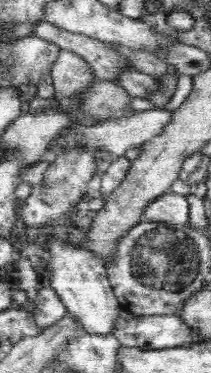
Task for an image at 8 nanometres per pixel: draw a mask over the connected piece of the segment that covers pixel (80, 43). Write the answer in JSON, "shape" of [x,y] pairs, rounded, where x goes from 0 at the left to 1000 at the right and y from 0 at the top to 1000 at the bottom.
{"shape":[[[180,51],[152,72],[152,88],[171,91],[171,99],[280,121],[289,131],[322,131],[379,147],[431,174],[464,214],[531,220],[531,212],[550,212],[588,180],[616,180],[607,161],[559,147],[540,129],[502,129],[493,113],[389,88],[313,83],[223,51]]]}

